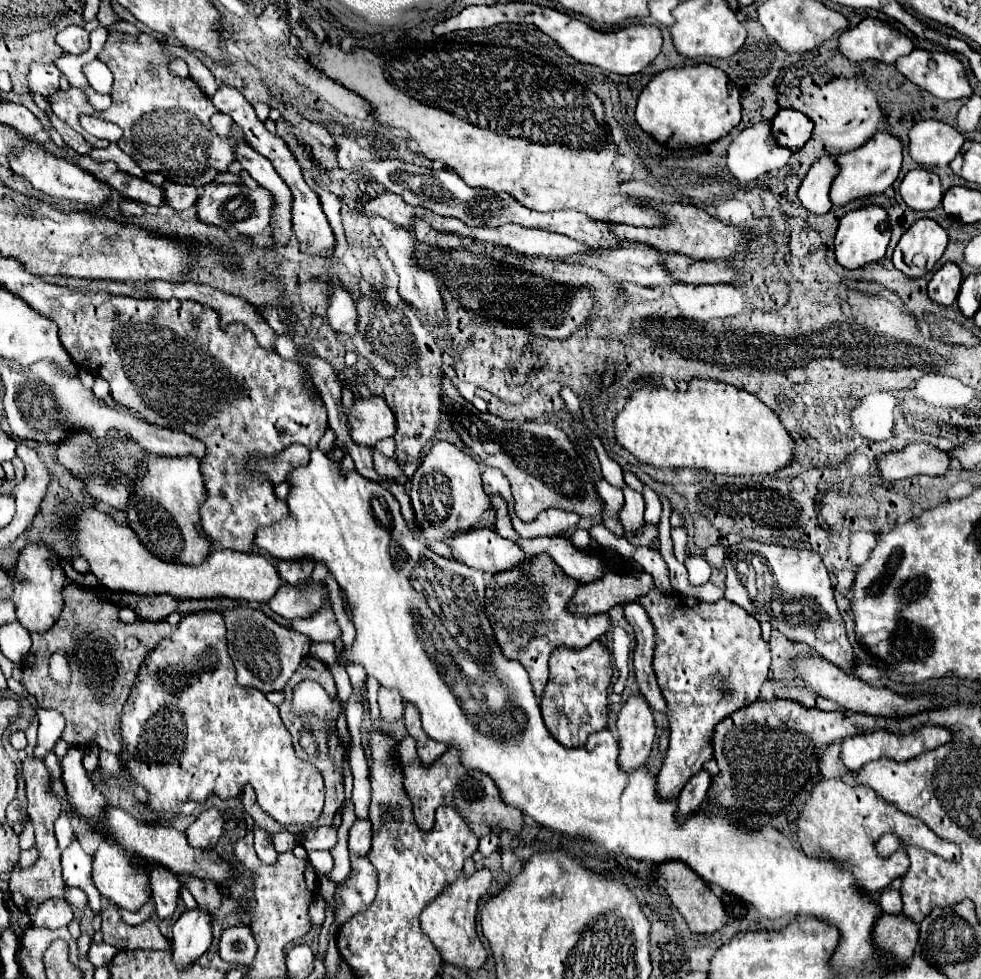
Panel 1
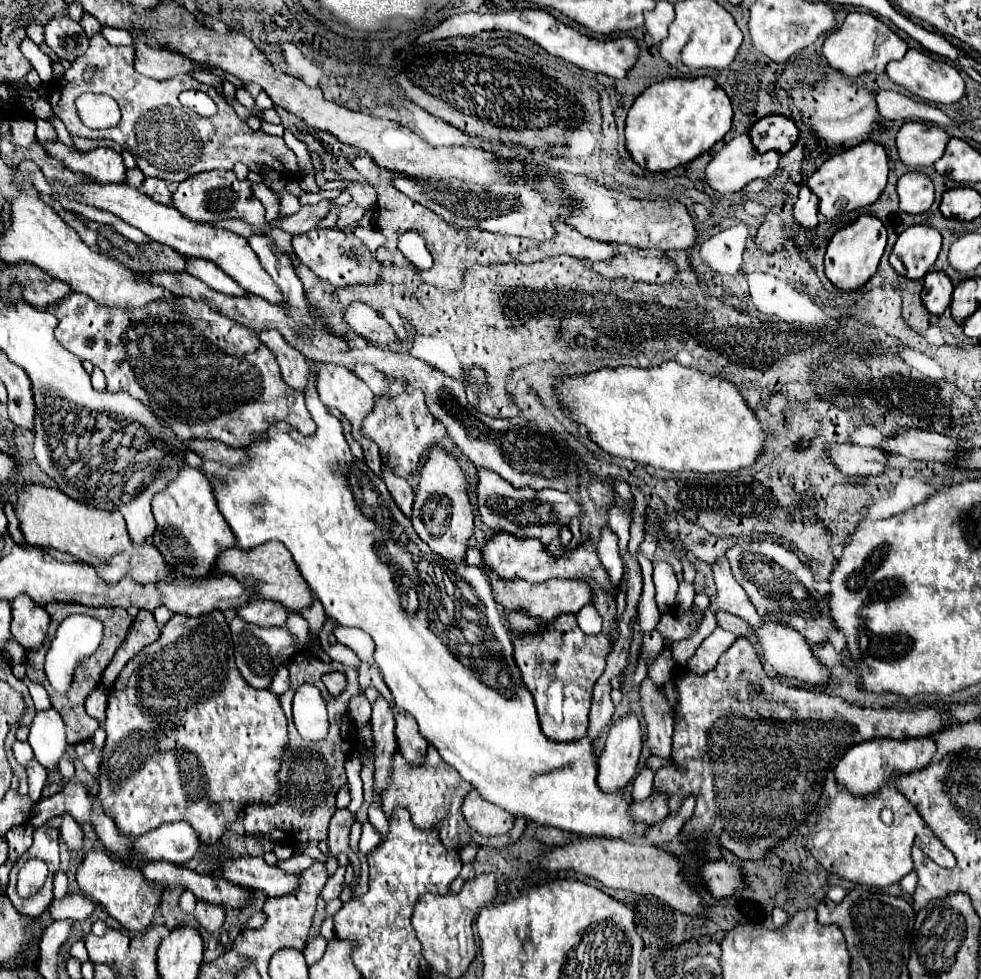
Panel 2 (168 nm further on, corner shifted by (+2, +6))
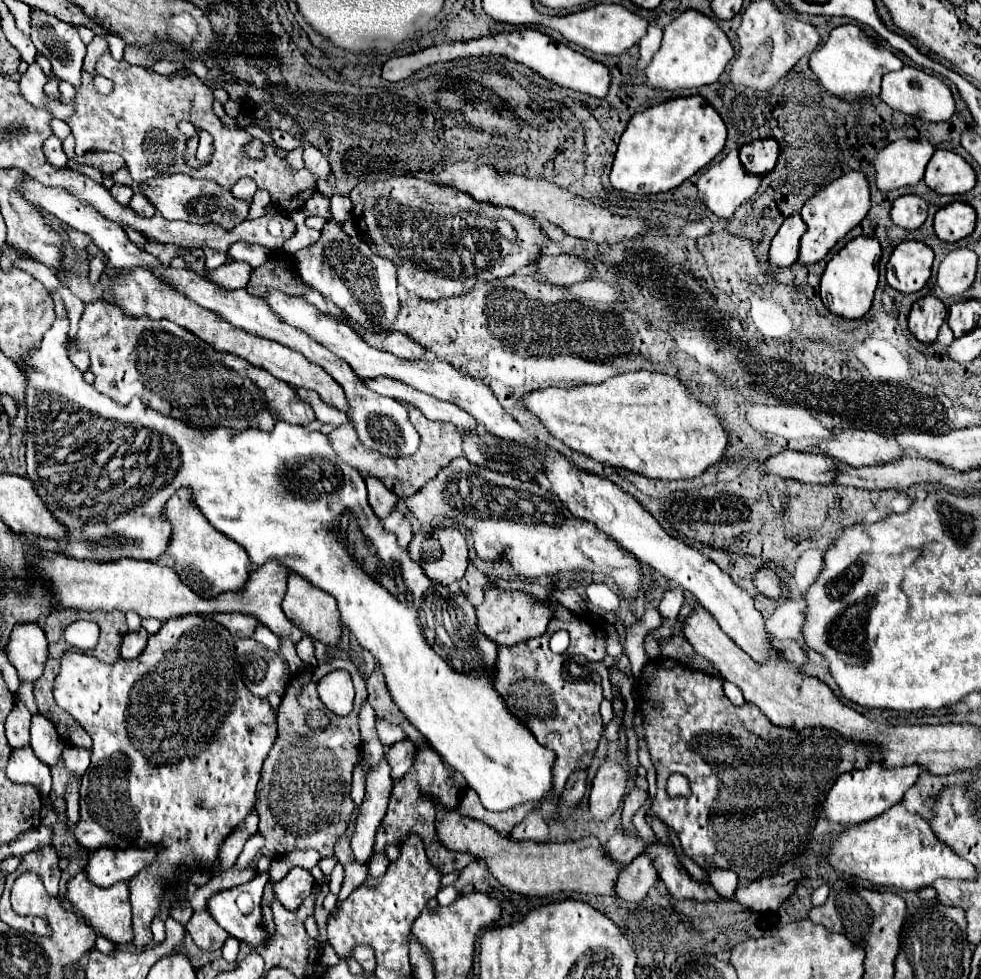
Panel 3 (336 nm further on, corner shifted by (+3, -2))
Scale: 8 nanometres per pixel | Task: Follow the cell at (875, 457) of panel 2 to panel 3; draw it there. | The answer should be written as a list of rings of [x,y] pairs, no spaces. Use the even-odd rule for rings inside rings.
[[[786,450],[766,460],[764,472],[798,482],[832,484],[832,464],[836,466],[838,462],[832,462],[832,458],[824,458],[824,454]]]

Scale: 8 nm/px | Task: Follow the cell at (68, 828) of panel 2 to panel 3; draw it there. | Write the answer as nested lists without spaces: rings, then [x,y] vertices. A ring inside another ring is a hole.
[[[38,714],[32,718],[32,742],[30,742],[30,746],[42,762],[46,762],[48,766],[54,766],[56,762],[60,762],[60,754],[62,754],[62,748],[66,744],[56,734],[56,728],[52,726],[52,722],[48,722],[48,718]]]

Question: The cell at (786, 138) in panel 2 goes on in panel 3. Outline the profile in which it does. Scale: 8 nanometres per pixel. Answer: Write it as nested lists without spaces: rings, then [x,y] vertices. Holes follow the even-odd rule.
[[[772,138],[752,142],[740,148],[740,162],[748,174],[766,176],[778,160],[778,146]]]

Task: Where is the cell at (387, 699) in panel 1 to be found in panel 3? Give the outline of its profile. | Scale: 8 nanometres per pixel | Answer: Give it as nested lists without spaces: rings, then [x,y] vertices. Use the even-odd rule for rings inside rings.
[[[382,760],[378,770],[368,774],[366,796],[358,808],[358,816],[354,822],[354,834],[350,838],[350,846],[358,862],[368,862],[372,856],[374,836],[386,814],[390,792],[392,792],[390,766],[386,760]]]

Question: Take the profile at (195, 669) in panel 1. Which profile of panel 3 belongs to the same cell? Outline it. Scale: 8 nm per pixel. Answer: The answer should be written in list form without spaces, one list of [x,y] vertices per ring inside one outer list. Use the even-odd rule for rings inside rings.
[[[182,616],[182,618],[170,618],[166,624],[148,638],[148,646],[144,652],[134,658],[134,660],[118,660],[114,664],[104,664],[94,656],[80,654],[80,652],[64,652],[62,662],[60,662],[60,672],[54,680],[54,700],[56,704],[66,710],[92,738],[92,762],[88,770],[82,776],[80,784],[80,820],[74,826],[68,826],[68,832],[86,848],[86,850],[98,850],[98,848],[150,848],[150,846],[162,846],[158,858],[152,862],[152,866],[144,868],[136,878],[128,882],[130,890],[130,904],[132,904],[132,930],[134,930],[134,940],[132,944],[138,948],[144,948],[152,944],[152,932],[150,924],[156,914],[160,914],[166,892],[174,886],[162,884],[162,878],[170,874],[174,868],[180,868],[184,872],[212,872],[218,866],[218,852],[220,844],[226,840],[226,836],[238,826],[254,808],[256,804],[256,784],[260,780],[260,770],[262,762],[268,756],[274,740],[276,740],[276,714],[272,712],[268,700],[256,698],[242,682],[242,670],[236,660],[234,652],[234,636],[224,630],[218,622],[214,622],[210,616]]]

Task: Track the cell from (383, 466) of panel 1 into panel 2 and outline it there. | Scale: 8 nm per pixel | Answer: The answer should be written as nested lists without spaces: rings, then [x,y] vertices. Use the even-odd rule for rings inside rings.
[[[383,464],[383,472],[381,472],[381,478],[383,482],[387,484],[387,490],[391,492],[395,504],[409,516],[411,514],[411,506],[413,506],[413,488],[411,484],[407,482],[407,478],[403,476],[397,476],[387,464]]]

